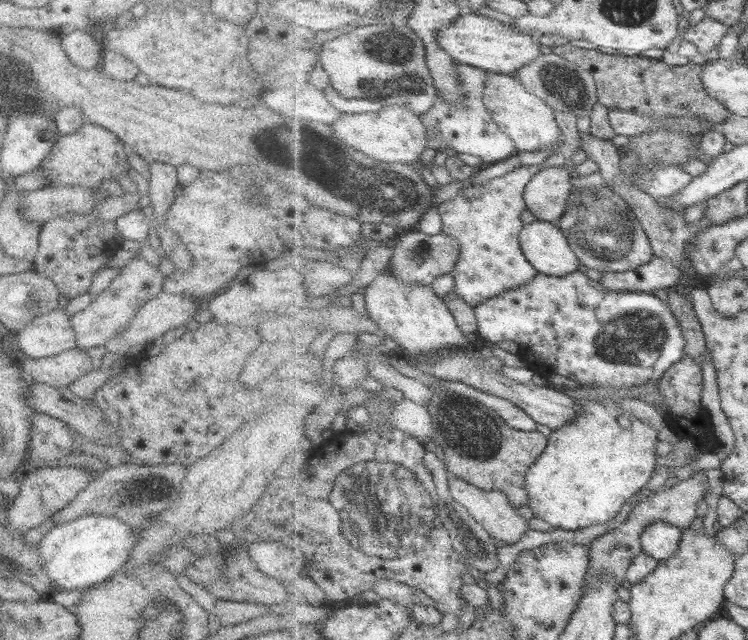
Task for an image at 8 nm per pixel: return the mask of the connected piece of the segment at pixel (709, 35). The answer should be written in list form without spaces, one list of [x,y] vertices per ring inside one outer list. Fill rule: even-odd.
[[[706,16],[697,25],[690,26],[685,38],[698,46],[700,53],[708,54],[714,52],[714,48],[719,48],[722,40],[730,33],[732,27]]]

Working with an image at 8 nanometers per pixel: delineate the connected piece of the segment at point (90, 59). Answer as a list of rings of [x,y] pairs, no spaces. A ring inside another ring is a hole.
[[[76,30],[68,36],[64,35],[62,48],[72,64],[82,70],[90,70],[90,68],[97,67],[96,64],[99,66],[101,63],[103,48],[100,48],[100,42],[94,40],[84,30]]]

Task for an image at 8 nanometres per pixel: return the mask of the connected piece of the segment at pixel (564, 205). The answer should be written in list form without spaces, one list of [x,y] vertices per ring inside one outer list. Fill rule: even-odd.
[[[565,165],[543,169],[527,187],[525,200],[537,219],[558,223],[564,218],[575,190],[571,172]]]

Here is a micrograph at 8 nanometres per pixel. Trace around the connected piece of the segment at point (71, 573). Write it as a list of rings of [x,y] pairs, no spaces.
[[[86,514],[52,527],[52,530],[46,533],[39,542],[38,553],[40,554],[42,568],[46,570],[52,584],[56,584],[58,591],[84,589],[100,585],[104,583],[104,580],[110,580],[120,570],[120,566],[130,559],[130,552],[138,543],[138,535],[140,535],[139,529],[130,526],[128,522],[124,522],[116,516]]]

